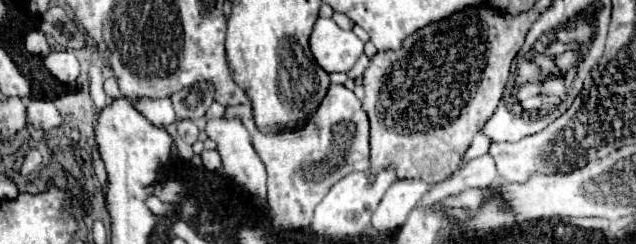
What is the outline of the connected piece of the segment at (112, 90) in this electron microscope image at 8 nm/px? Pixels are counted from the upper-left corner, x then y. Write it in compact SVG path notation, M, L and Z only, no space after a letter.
M109 75L109 77L105 79L105 93L107 93L107 97L111 97L111 99L123 99L123 97L127 97L127 95L123 95L123 91L119 91L117 79L115 79L113 75Z

